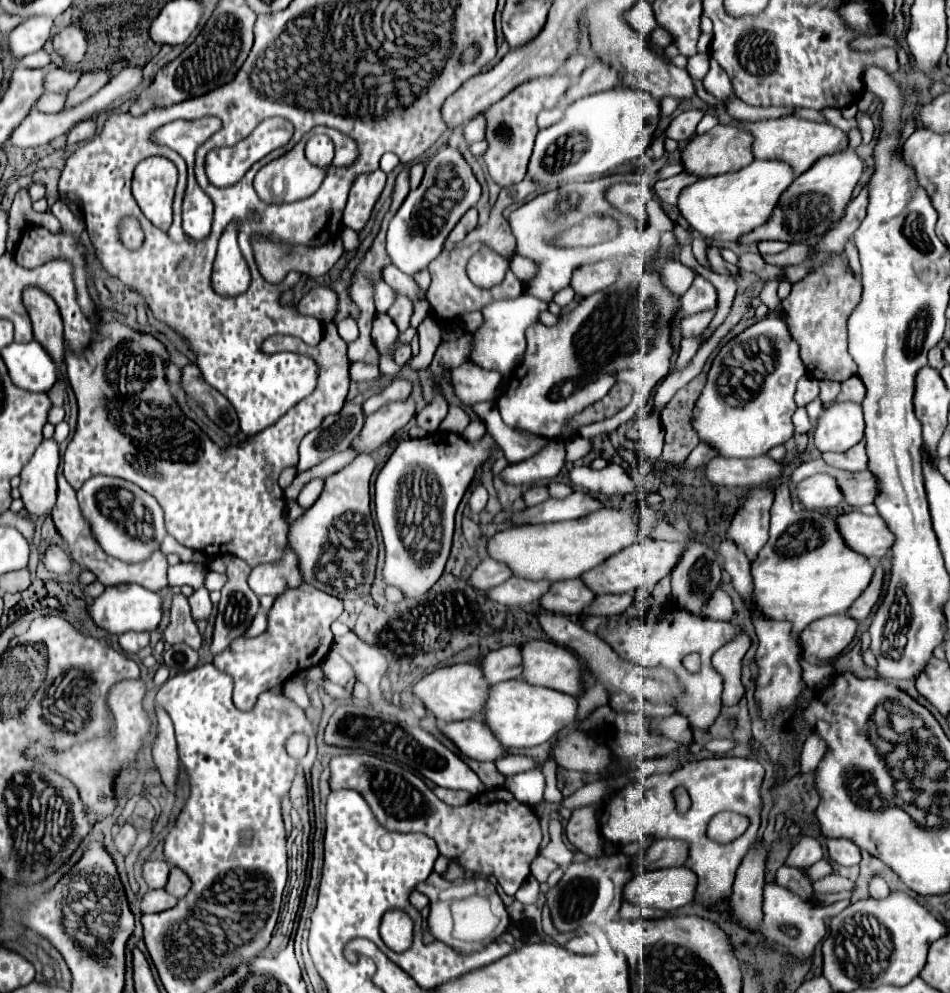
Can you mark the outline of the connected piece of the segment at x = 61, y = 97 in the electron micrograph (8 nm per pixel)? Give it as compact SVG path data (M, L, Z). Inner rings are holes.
M46 92L46 94L40 96L36 108L40 112L60 112L60 110L64 110L64 104L66 104L66 94Z

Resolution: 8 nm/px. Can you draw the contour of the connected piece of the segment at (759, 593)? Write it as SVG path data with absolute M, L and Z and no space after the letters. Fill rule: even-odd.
M786 484L776 488L772 506L770 540L752 562L754 576L754 602L768 618L790 620L794 634L800 634L810 622L830 616L846 614L854 600L870 584L874 566L870 558L846 546L838 534L832 510L800 510L794 512L790 504L790 491Z

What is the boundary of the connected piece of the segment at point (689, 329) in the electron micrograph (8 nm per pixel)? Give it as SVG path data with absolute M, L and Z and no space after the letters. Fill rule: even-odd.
M704 310L704 312L698 312L698 314L692 314L692 316L682 318L676 324L676 328L678 328L678 332L680 332L682 338L700 336L708 328L708 324L710 324L712 318L714 318L714 310Z

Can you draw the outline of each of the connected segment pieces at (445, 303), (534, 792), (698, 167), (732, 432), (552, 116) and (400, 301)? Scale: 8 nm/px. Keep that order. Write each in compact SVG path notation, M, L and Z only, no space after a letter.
M474 242L466 248L458 248L458 250L444 250L438 260L434 260L428 270L430 270L430 276L432 276L432 284L428 288L428 302L434 310L434 316L438 322L450 322L450 320L456 320L460 318L462 314L466 312L474 312L474 310L480 310L482 306L490 304L492 300L498 300L498 298L516 298L524 292L524 282L520 282L514 272L508 269L504 280L500 286L494 286L494 288L478 288L472 284L472 280L468 278L466 274L466 262L478 252L478 248L482 248L482 242Z
M530 770L530 772L508 776L504 788L510 790L518 802L526 806L534 806L544 798L546 780L540 770Z
M734 124L728 126L714 126L710 132L702 134L702 136L694 136L688 146L682 152L682 160L684 160L684 168L690 174L698 174L700 178L706 176L718 176L718 174L726 174L726 172L734 172L740 170L744 166L748 166L754 160L754 152L752 152L752 142L754 136Z
M768 316L756 322L756 338L732 338L712 362L708 372L708 382L694 406L692 426L702 442L710 442L718 456L724 458L756 458L766 454L770 448L784 444L794 434L792 414L796 410L794 392L796 382L806 374L806 366L800 360L798 344L790 336L782 318Z
M552 108L552 110L542 110L540 114L538 114L538 128L548 128L548 126L552 126L554 122L558 122L560 118L562 118L562 110L560 108Z
M396 292L396 298L394 298L394 304L390 306L388 310L388 316L394 320L394 324L398 326L398 330L406 330L408 324L410 324L410 316L412 316L412 300L400 292Z

